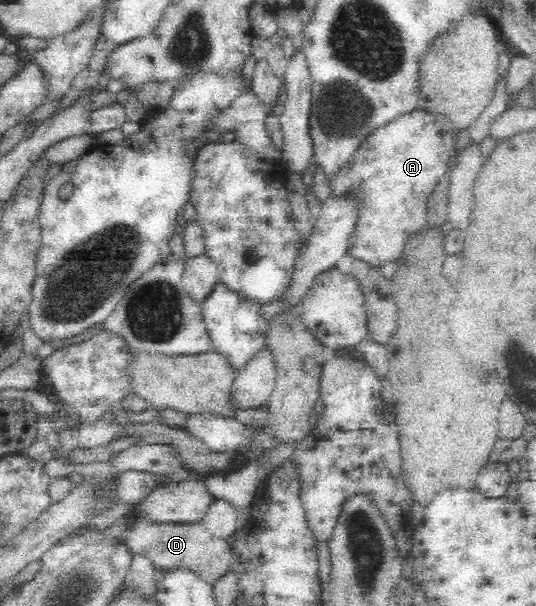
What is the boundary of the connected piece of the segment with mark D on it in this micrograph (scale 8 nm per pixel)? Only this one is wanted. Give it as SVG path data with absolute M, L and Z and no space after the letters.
M142 518L131 528L125 541L136 555L144 556L159 573L188 569L212 587L230 571L231 550L228 543L210 536L202 522L162 522Z

